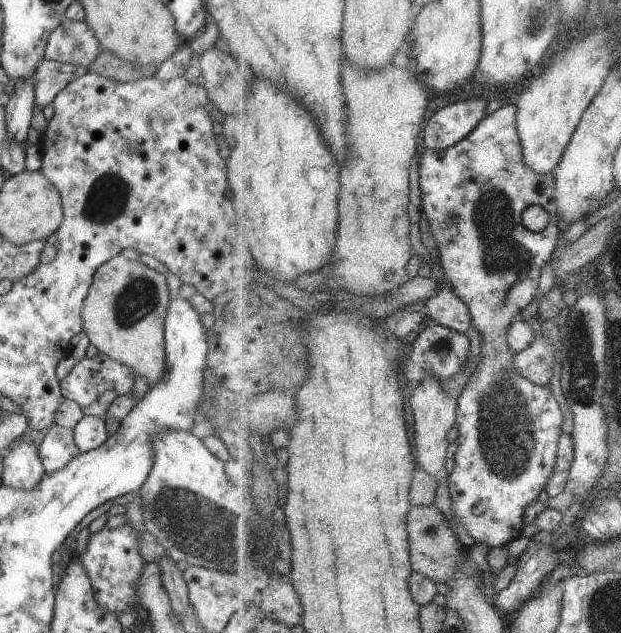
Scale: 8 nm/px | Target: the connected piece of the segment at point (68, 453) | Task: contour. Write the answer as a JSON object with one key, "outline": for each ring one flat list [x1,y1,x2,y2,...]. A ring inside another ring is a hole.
{"outline":[[52,424,40,441,37,453,43,469,50,474,64,468,80,452,73,441,72,430]]}

